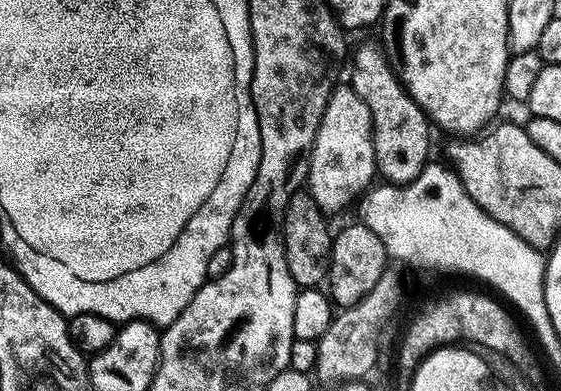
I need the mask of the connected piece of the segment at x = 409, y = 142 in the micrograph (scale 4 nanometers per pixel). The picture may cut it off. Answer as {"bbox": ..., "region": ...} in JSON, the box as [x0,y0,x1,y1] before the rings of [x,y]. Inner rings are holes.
{"bbox":[349,40,432,183],"region":[[[363,40],[353,50],[353,56],[359,59],[359,66],[353,62],[349,66],[349,85],[365,100],[369,108],[371,127],[373,128],[373,152],[375,168],[380,179],[388,183],[409,183],[426,167],[431,154],[432,123],[427,114],[411,98],[411,93],[403,85],[396,67],[387,59],[388,51],[380,46],[371,50],[374,41]]]}

